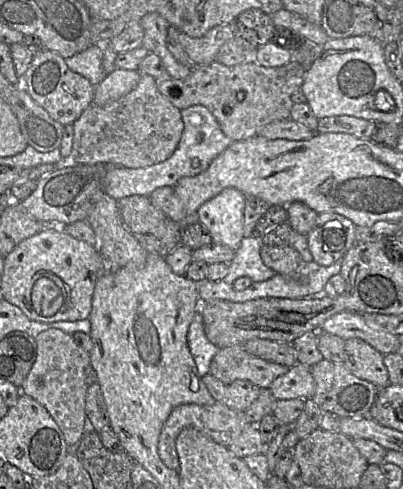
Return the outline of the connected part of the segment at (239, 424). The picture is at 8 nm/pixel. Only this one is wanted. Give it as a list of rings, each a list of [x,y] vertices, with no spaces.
[[[218,401],[211,405],[182,404],[171,411],[162,427],[158,441],[158,454],[165,466],[179,472],[180,463],[175,440],[184,428],[196,428],[211,437],[216,443],[228,447],[250,425],[244,412],[233,410]]]

